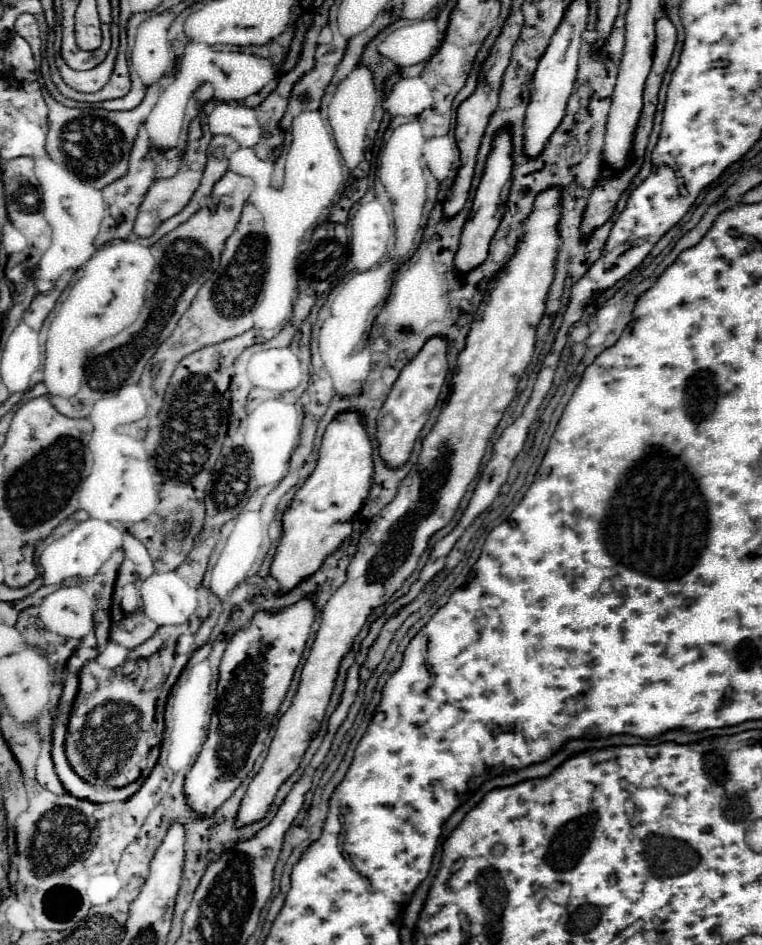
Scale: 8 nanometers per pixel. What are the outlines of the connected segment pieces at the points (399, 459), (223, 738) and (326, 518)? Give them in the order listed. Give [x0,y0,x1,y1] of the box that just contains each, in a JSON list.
[[375,339,447,469],[185,599,315,817],[271,413,373,595]]

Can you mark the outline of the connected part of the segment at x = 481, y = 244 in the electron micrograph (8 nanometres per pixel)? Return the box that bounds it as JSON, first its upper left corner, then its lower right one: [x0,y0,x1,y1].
[455,131,513,277]

